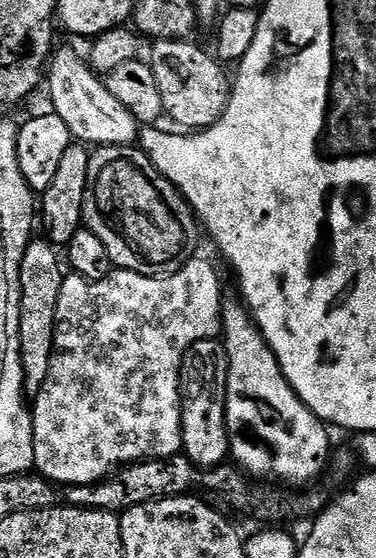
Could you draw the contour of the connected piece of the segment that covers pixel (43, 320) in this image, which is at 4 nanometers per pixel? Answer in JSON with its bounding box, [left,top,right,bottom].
[18,238,65,395]

